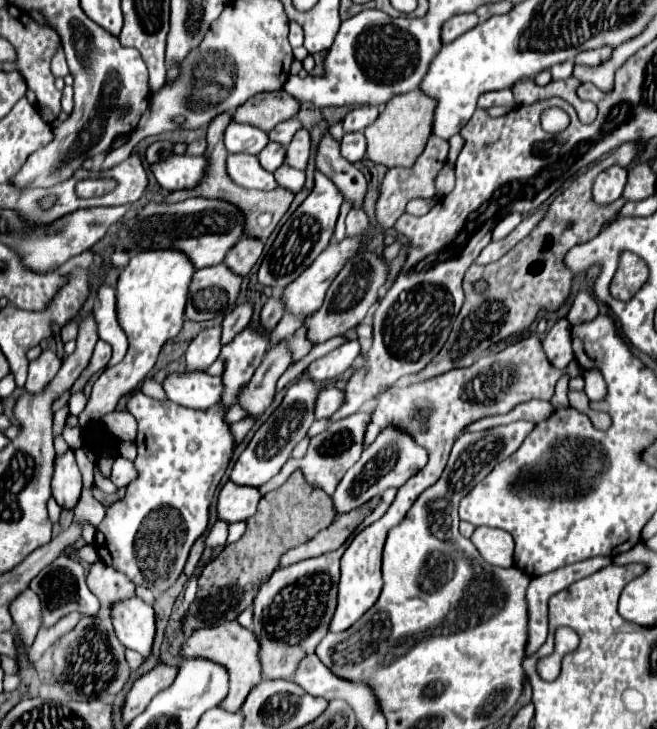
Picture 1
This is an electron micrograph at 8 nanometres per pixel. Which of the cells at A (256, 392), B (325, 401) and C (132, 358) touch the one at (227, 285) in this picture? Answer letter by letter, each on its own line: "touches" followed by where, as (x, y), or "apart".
A: apart
B: apart
C: touches (187, 295)

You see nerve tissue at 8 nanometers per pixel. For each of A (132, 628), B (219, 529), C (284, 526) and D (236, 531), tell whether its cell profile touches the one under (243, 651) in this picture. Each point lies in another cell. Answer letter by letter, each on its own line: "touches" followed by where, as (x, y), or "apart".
A: apart
B: apart
C: touches (215, 625)
D: apart

